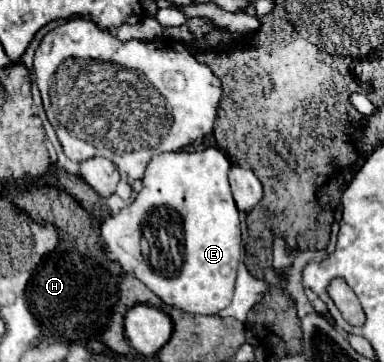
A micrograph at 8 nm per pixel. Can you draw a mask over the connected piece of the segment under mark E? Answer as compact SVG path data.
M206 148L202 152L170 152L170 154L158 154L158 158L154 158L146 170L146 176L142 178L142 190L138 192L136 200L122 208L120 212L108 216L106 220L100 222L100 240L102 246L106 250L106 256L120 264L120 268L126 274L136 276L140 282L144 282L158 298L162 298L164 304L168 306L176 306L184 312L190 314L216 314L222 308L226 308L232 300L232 292L234 292L234 280L236 280L236 268L238 268L238 260L240 260L240 220L238 220L238 210L230 192L230 184L228 184L228 170L230 170L230 160L226 158L224 152L220 152L218 148Z

